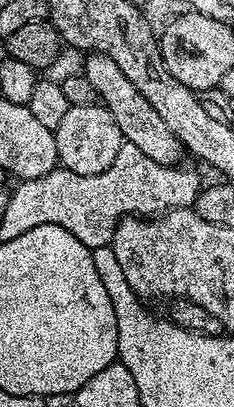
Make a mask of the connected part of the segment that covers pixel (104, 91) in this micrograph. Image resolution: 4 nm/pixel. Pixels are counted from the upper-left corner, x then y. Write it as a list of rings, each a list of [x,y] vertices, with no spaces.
[[[92,53],[85,59],[88,60],[82,67],[82,74],[97,91],[99,102],[108,110],[110,117],[114,117],[114,121],[118,121],[118,129],[122,129],[125,143],[142,149],[142,153],[146,157],[150,157],[150,161],[162,163],[167,167],[177,166],[181,162],[180,155],[185,154],[184,146],[180,144],[174,133],[170,133],[166,121],[162,121],[162,117],[158,117],[154,105],[150,105],[150,101],[146,101],[146,97],[142,97],[142,93],[138,93],[138,89],[134,89],[130,77],[126,77],[126,73],[122,73],[122,69],[118,69],[118,64],[110,61],[110,57]]]

